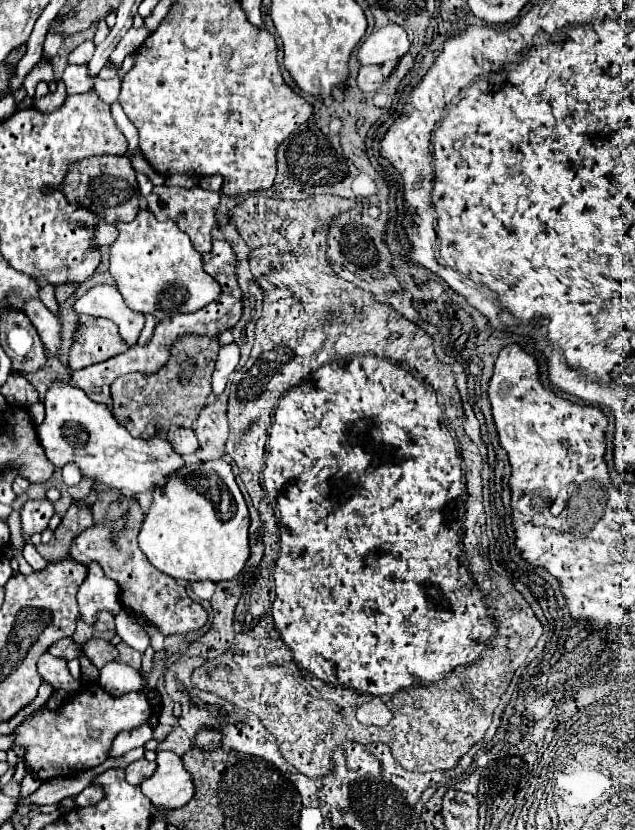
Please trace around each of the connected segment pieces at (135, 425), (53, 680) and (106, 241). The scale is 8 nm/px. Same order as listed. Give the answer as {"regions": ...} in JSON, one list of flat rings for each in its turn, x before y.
{"regions":[[[179,338,173,344,167,364,153,374,125,374,111,386,113,416,137,438,167,436,171,424,191,428,211,394,211,374,219,352,217,338]],[[43,652,41,658,37,660,37,672,39,672,41,680,51,684,53,688,61,688,69,694,77,692,77,688,79,688,79,682,75,682,69,674,65,658,55,658,49,652]],[[99,222,97,228,95,228,95,238,93,238,93,244,95,246,109,246,113,244,117,238,117,230,113,224,105,224,105,222]]]}

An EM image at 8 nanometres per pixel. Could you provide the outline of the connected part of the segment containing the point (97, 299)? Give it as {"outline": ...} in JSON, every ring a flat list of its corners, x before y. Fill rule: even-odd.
{"outline":[[107,284,93,286,87,294,83,294,73,304,73,310,77,314,89,314,95,318,99,316,99,318,113,320,119,326,119,332,129,346,137,344,139,332,141,332,143,322,145,322,145,316,141,312,131,310,123,302,119,290,115,286,107,286]]}

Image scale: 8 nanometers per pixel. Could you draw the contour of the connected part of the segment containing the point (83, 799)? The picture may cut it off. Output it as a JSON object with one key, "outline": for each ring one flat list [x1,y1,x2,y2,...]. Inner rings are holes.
{"outline":[[89,786,89,788,85,788,77,798,75,798,75,804,77,806,89,806,89,804,97,804,97,802,101,802,103,800,103,788,101,786]]}

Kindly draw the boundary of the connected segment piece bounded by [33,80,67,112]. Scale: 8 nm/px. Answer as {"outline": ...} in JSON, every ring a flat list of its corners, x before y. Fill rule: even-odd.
{"outline":[[59,80,57,82,57,90,55,92,49,92,47,96,43,96,43,98,39,98,39,100,35,100,35,110,39,110,39,112,53,112,53,110,57,110,57,108,61,108,61,104,65,102,65,98,67,98,67,92,65,92,65,84,63,84,63,80]]}

